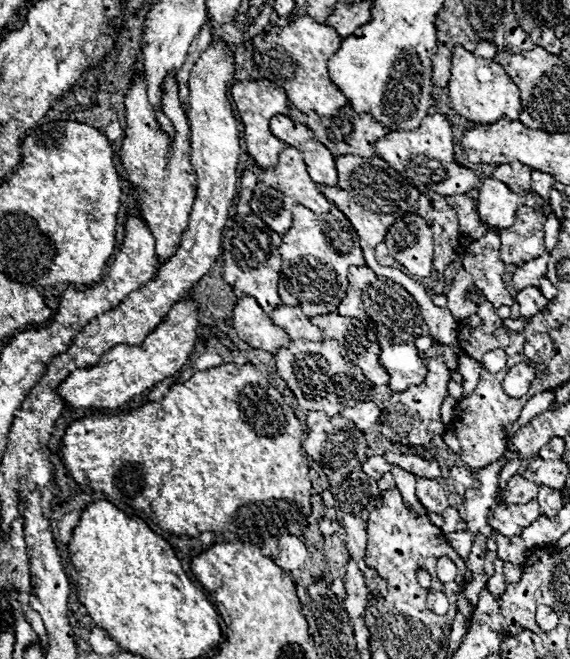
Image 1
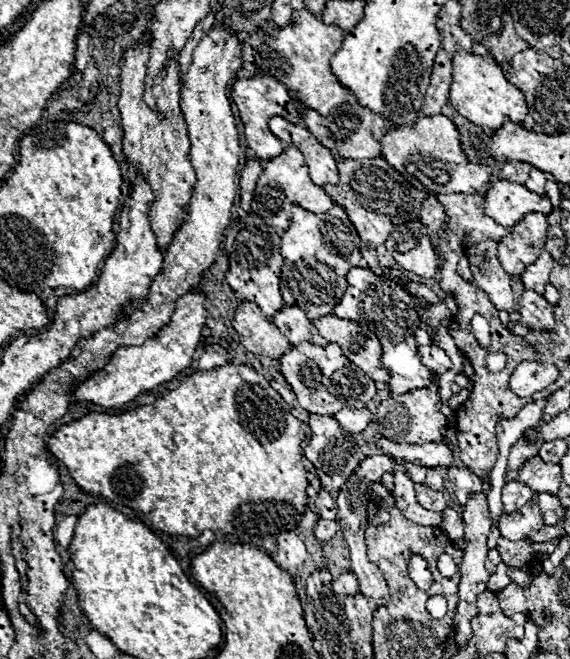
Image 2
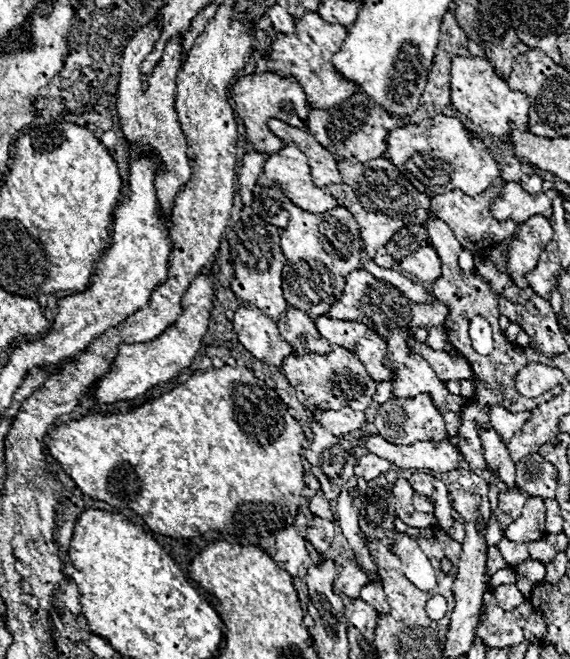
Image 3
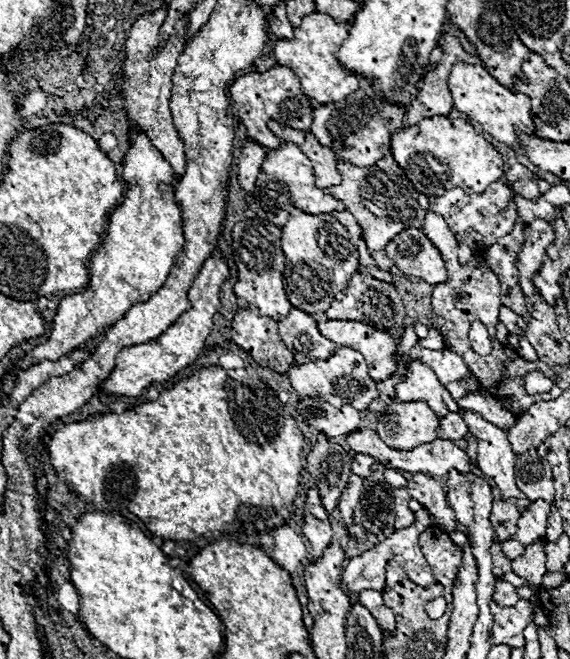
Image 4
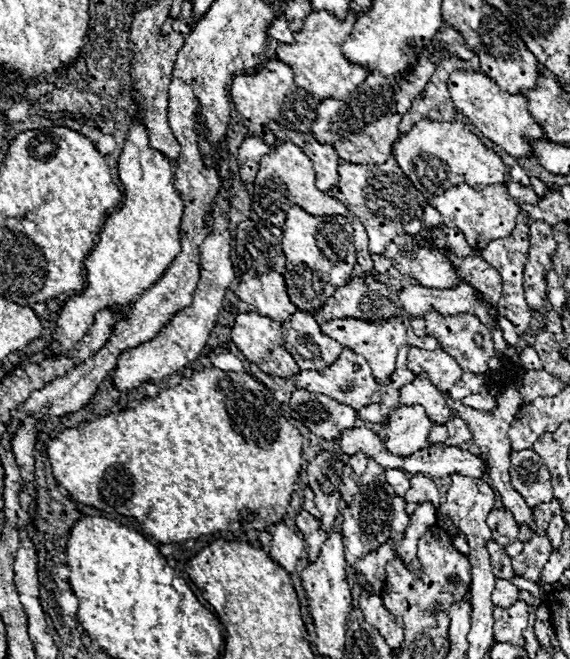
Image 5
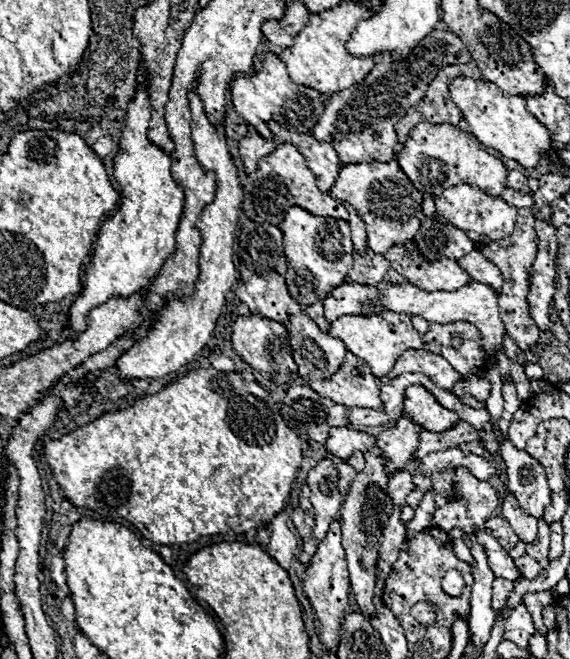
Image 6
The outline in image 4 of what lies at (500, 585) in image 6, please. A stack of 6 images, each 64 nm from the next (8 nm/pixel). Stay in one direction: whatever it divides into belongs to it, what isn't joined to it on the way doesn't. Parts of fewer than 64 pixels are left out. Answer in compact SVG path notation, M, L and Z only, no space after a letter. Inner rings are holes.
M498 578L498 580L496 580L492 600L494 600L496 604L502 604L504 608L506 608L506 606L510 606L510 604L516 604L516 602L518 602L518 592L516 592L516 586Z

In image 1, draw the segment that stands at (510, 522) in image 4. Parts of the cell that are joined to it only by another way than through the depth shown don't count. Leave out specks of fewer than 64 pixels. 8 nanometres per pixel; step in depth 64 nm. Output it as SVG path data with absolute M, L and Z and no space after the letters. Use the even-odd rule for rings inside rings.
M520 474L512 476L506 484L506 494L504 494L504 504L512 506L512 504L526 504L532 498L536 498L538 494L538 486L530 484L528 480L522 480Z

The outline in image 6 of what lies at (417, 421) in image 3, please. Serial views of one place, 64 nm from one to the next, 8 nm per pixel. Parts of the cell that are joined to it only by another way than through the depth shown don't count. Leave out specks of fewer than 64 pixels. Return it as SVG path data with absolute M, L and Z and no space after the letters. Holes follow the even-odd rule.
M404 414L394 428L378 434L376 444L386 456L384 472L388 478L392 478L394 472L404 470L404 466L412 460L420 432L422 432L422 426L418 426Z

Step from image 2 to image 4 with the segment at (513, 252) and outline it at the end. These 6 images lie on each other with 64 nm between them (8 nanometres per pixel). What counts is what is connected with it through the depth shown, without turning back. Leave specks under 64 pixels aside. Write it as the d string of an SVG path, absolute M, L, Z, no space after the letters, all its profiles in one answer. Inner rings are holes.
M536 218L526 225L526 246L522 246L522 256L518 256L518 272L522 276L522 290L526 296L540 296L532 278L540 272L546 248L554 242L554 232L546 220Z

